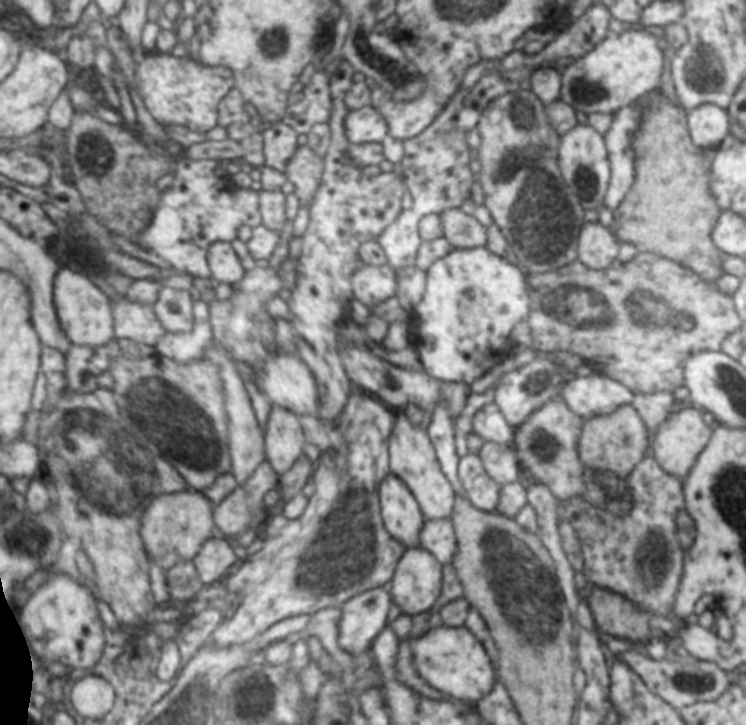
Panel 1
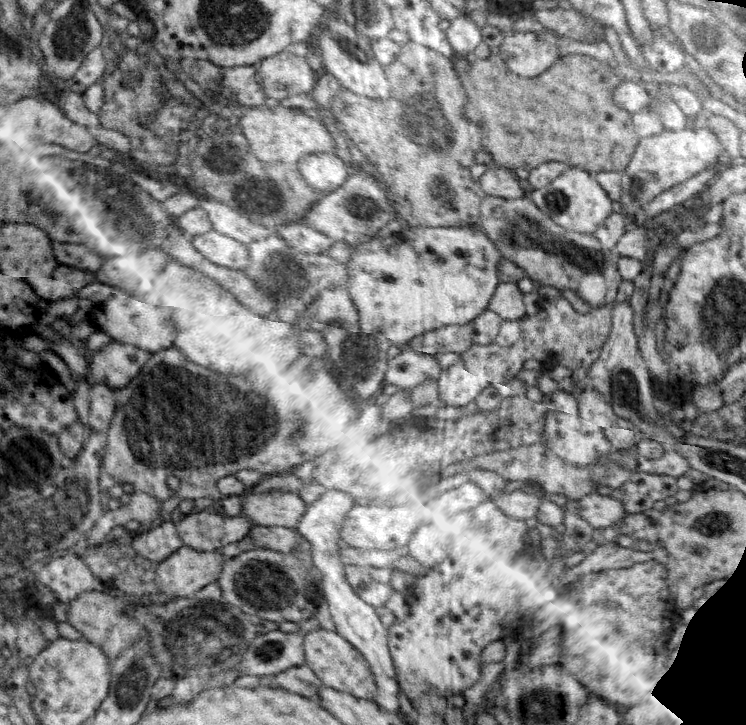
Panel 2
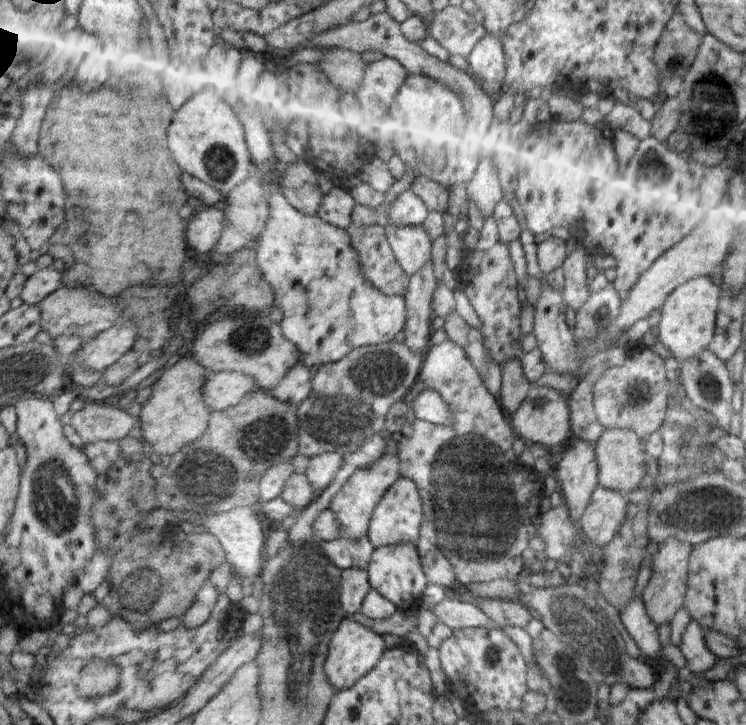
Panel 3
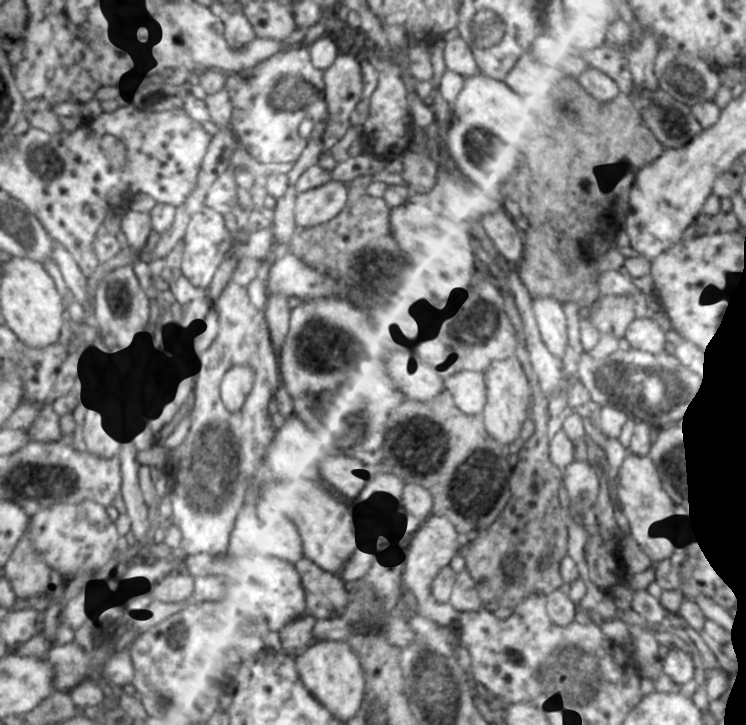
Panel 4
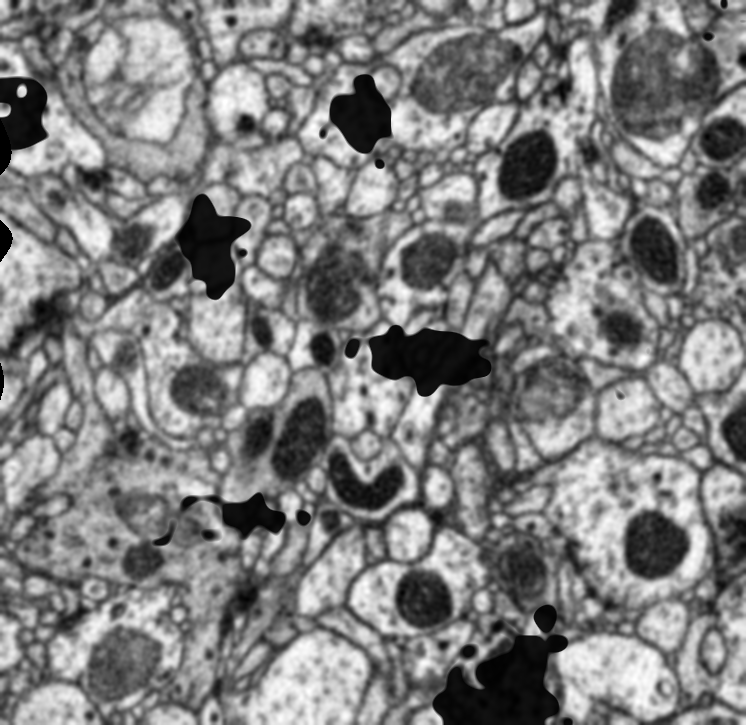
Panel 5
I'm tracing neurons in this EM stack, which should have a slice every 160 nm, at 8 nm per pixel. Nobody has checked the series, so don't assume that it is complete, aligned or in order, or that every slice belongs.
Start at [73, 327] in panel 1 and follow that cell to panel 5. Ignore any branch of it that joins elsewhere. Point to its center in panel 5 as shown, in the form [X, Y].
[715, 353]

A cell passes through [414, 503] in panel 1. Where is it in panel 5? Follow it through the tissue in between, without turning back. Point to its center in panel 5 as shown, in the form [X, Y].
[407, 536]

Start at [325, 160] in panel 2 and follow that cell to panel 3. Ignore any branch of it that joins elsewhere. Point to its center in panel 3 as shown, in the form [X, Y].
[226, 390]

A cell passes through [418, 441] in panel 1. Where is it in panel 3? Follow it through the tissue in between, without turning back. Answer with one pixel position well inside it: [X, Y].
[355, 504]

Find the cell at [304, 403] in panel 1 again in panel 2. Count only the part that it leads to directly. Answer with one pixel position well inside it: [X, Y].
[357, 623]

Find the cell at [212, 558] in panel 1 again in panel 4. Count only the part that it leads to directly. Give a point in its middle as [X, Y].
[38, 475]

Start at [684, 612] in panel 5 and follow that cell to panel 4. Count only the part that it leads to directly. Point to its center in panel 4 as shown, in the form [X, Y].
[27, 577]

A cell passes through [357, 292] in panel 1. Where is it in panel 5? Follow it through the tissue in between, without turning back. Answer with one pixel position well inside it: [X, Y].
[375, 192]

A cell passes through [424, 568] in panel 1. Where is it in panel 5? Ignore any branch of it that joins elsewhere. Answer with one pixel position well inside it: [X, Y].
[400, 598]

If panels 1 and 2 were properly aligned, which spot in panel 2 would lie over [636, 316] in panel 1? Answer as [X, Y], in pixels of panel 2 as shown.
[419, 134]

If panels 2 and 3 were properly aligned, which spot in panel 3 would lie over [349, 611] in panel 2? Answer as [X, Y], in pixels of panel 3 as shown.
[631, 309]

